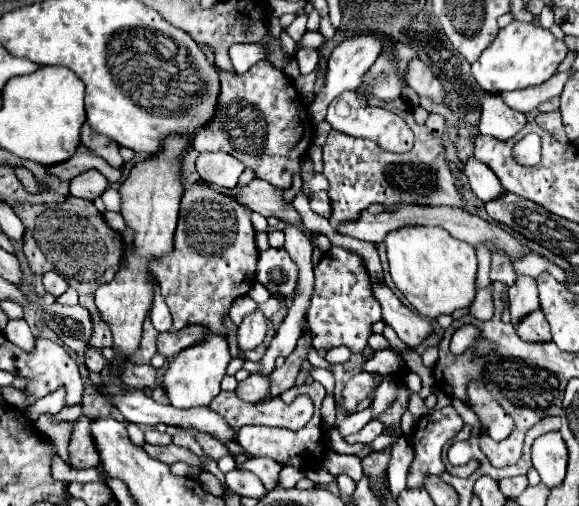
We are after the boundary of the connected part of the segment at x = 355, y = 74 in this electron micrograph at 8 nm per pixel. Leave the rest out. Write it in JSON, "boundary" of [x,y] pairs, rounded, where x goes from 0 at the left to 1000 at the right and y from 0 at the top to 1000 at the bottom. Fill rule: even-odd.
{"boundary":[[[625,71],[625,75],[615,75],[615,79],[594,79],[591,87],[584,87],[570,115],[566,115],[566,130],[563,130],[563,154],[560,154],[560,174],[546,186],[542,202],[532,209],[532,225],[535,225],[535,237],[542,245],[556,241],[560,229],[563,229],[563,213],[566,206],[587,190],[591,182],[598,178],[615,178],[622,166],[625,166],[625,154],[629,146],[639,138],[639,130],[646,126],[646,119],[656,111],[656,79],[653,75],[642,75],[642,71]]]}

